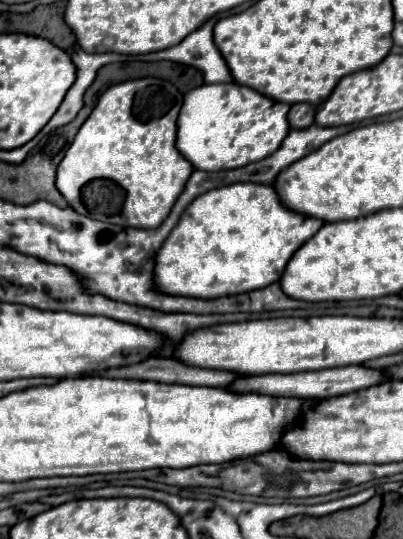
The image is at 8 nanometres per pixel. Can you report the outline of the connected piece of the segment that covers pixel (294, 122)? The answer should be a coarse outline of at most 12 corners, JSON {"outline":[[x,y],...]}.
{"outline":[[310,103],[290,107],[292,129],[306,129],[314,123],[316,107]]}

